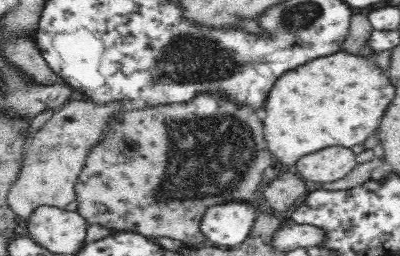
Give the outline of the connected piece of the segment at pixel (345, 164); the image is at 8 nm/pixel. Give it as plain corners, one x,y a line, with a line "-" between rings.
326,147
318,152
302,156
296,162
293,171
297,172
310,186
320,186
325,182
344,178
357,166
356,156
350,148

